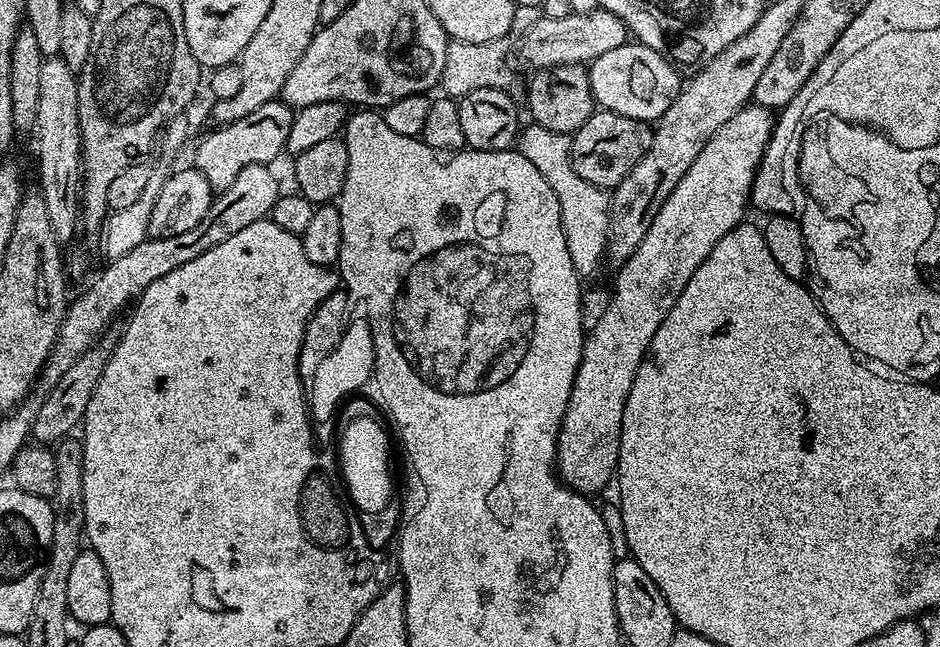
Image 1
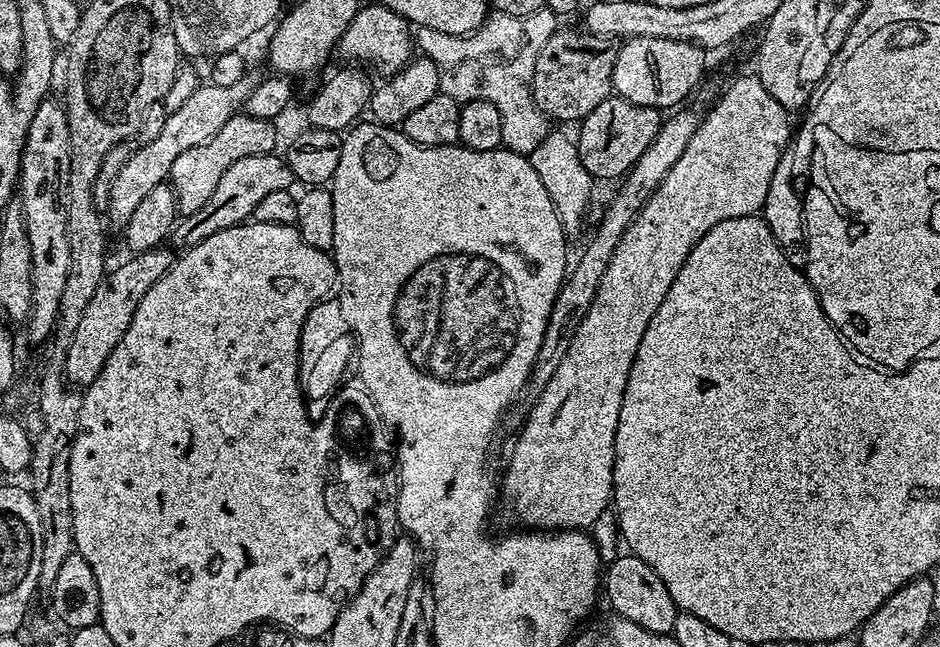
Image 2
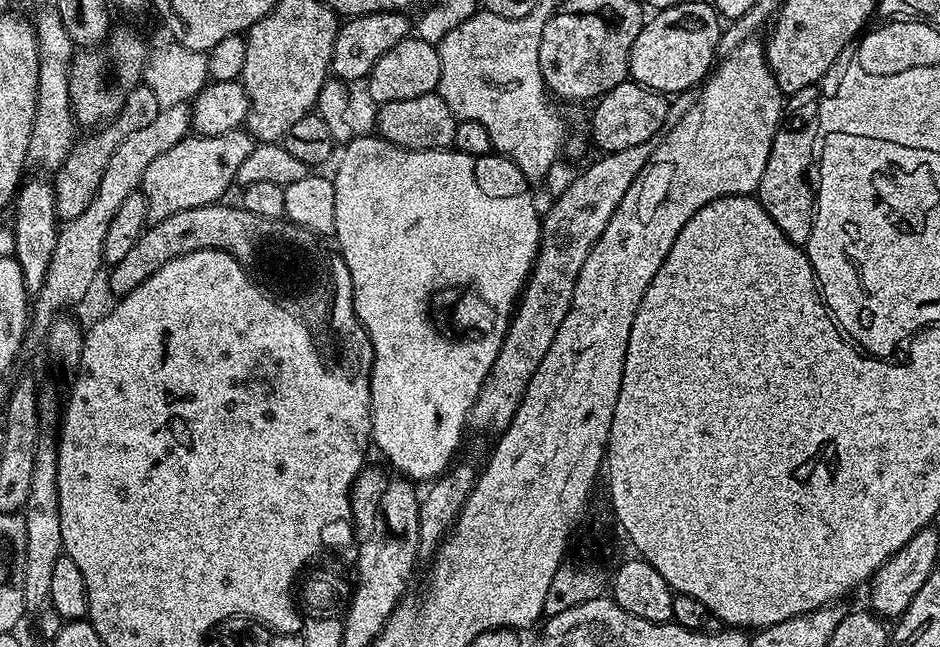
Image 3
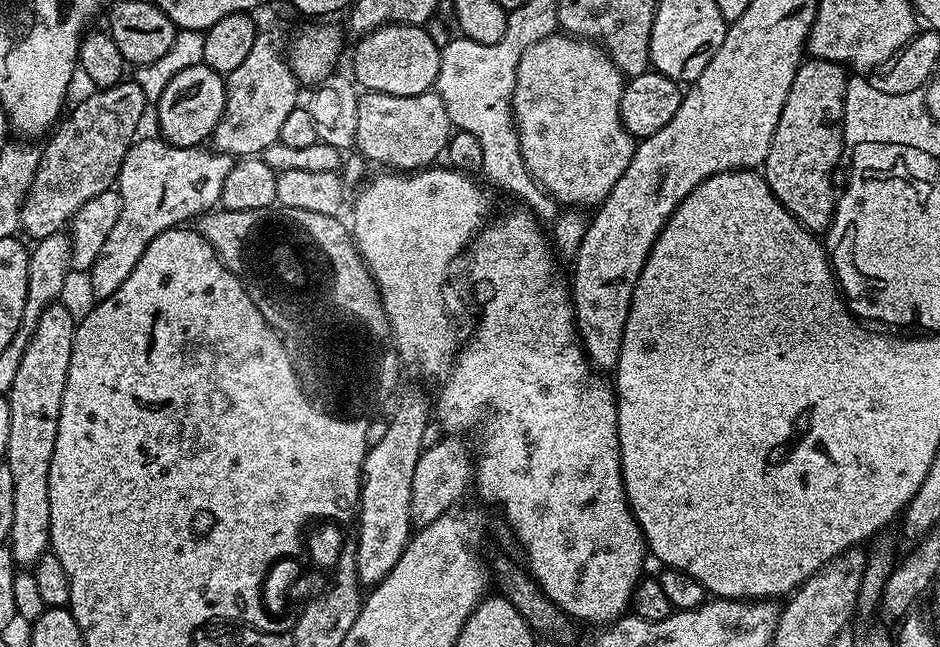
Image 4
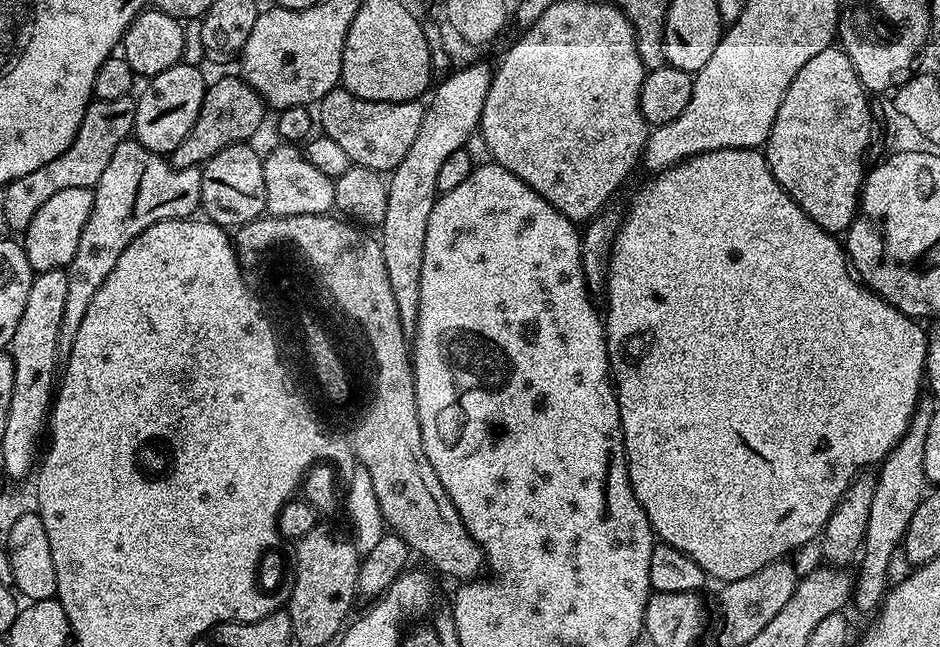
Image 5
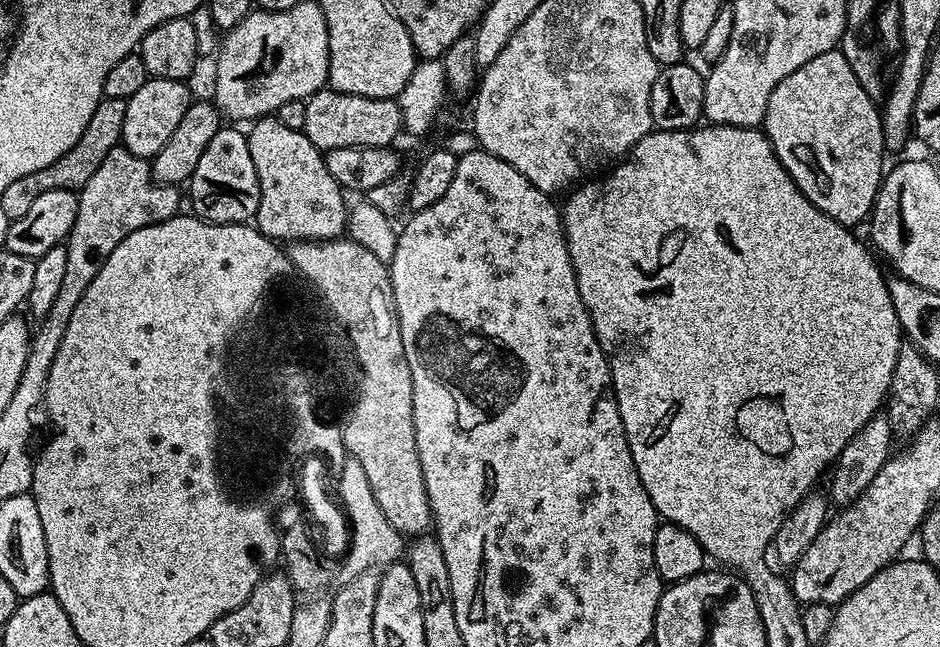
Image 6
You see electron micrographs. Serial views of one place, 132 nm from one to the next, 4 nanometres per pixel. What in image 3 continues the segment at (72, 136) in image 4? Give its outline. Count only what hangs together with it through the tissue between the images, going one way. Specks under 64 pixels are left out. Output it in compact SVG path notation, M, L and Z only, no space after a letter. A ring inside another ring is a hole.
M146 86L136 88L126 98L122 110L107 124L89 131L88 136L77 139L72 145L71 154L66 157L54 172L54 187L56 190L56 215L61 221L67 222L78 218L86 206L98 194L98 182L102 182L102 174L106 170L106 162L110 162L110 154L114 154L116 147L134 130L142 130L142 126L154 122L158 118L160 107L158 98L154 98L154 90Z

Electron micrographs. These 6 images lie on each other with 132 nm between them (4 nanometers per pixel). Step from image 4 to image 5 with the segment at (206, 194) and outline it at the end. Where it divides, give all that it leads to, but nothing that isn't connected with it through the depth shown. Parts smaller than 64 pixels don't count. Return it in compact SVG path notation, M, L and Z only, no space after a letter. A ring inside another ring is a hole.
M134 138L123 140L114 150L114 158L110 158L110 166L102 170L102 178L98 178L94 189L94 206L90 210L90 218L82 230L82 238L78 238L78 251L66 269L67 295L66 306L63 307L61 329L58 330L58 361L67 361L70 350L74 346L74 338L78 338L78 329L82 326L82 318L86 318L86 310L90 306L90 298L98 294L98 286L106 282L106 274L114 270L114 262L122 258L122 250L142 234L151 224L163 220L186 220L193 215L192 211L200 208L202 198L202 174L200 168L175 168L161 153L146 150Z

